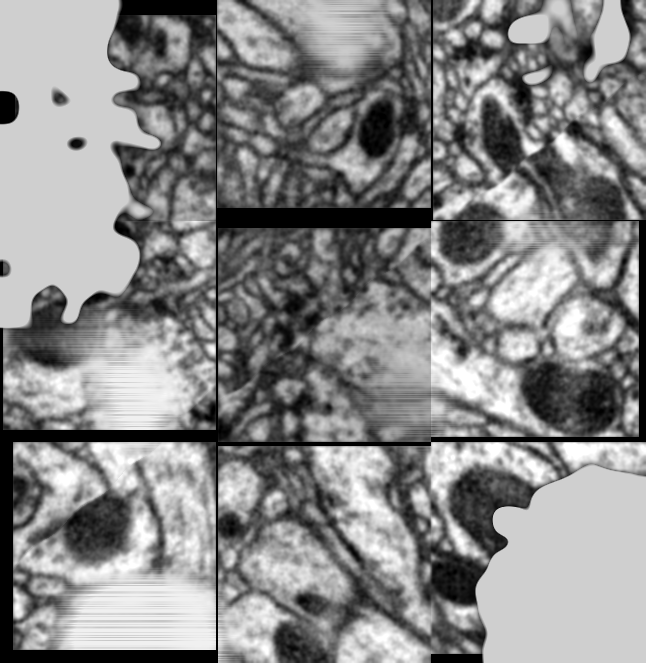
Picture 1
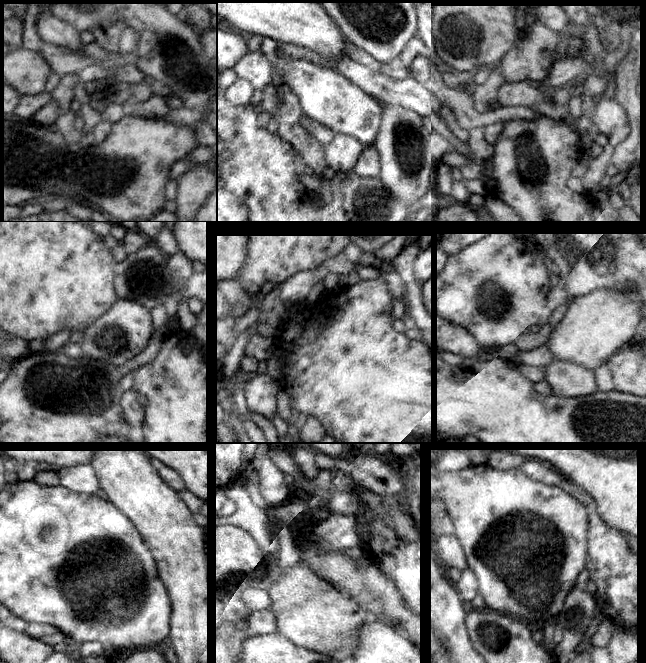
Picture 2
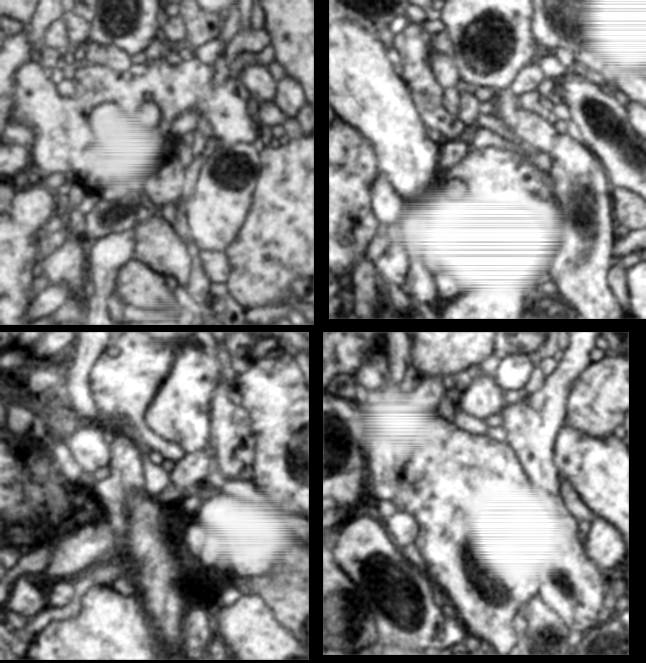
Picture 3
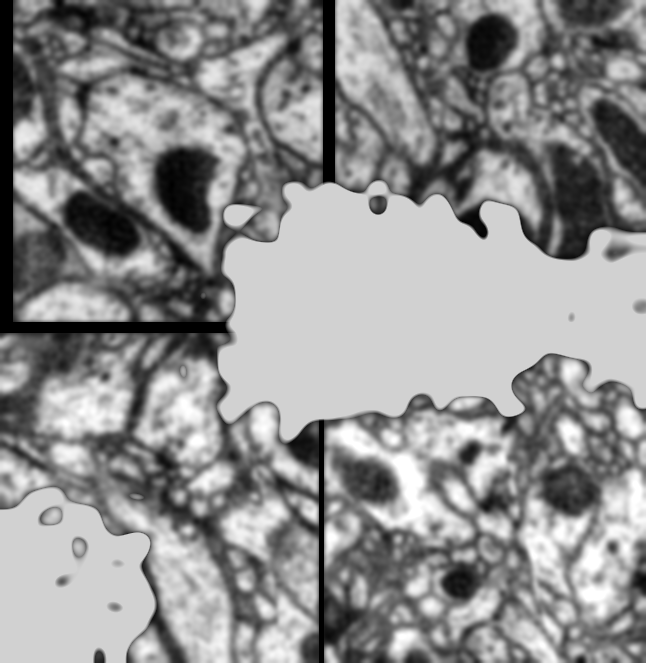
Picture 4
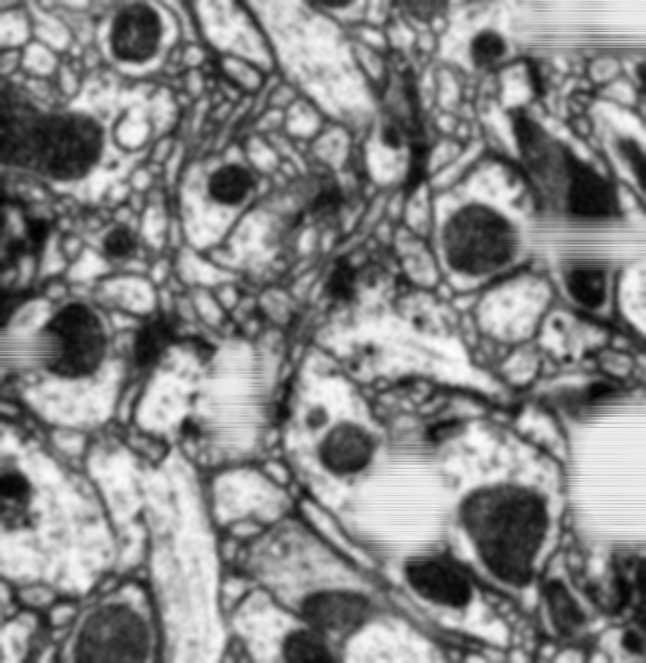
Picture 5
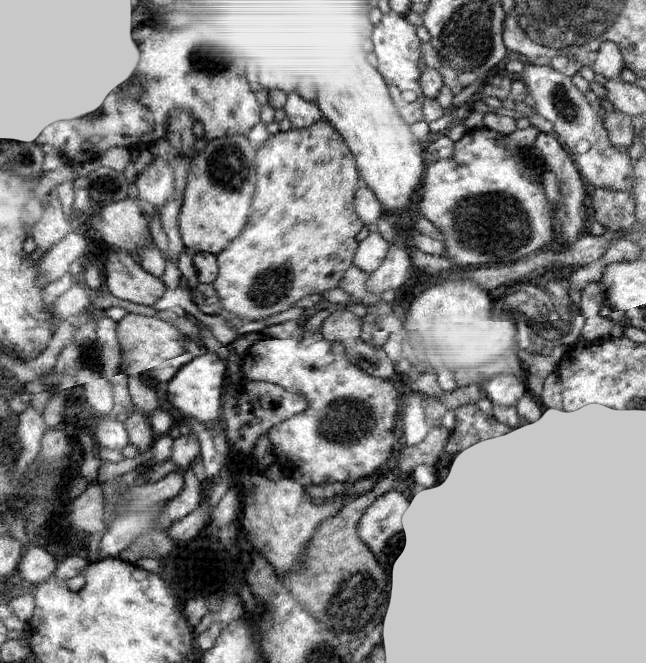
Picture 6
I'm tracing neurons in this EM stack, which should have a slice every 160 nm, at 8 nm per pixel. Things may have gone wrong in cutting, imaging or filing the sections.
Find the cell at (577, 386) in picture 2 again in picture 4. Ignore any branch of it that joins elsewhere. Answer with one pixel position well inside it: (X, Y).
(178, 42)

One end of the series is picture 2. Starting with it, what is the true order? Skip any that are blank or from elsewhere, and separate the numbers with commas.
2, 1, 5, 4, 3, 6

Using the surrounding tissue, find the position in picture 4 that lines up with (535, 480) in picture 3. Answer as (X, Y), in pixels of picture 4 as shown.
(242, 130)

